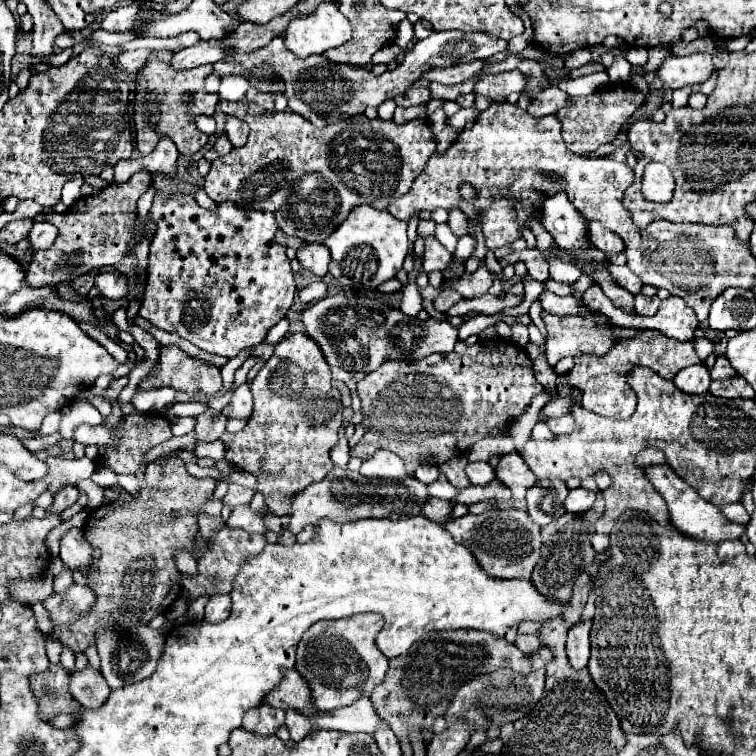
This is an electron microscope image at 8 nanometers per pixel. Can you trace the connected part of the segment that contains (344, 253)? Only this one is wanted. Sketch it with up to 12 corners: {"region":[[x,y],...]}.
{"region":[[356,206],[324,240],[350,288],[394,278],[406,222]]}

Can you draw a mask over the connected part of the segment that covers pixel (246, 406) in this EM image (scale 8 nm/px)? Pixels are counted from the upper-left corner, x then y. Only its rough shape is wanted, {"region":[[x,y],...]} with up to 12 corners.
{"region":[[248,384],[232,390],[232,400],[222,414],[250,418],[252,392]]}

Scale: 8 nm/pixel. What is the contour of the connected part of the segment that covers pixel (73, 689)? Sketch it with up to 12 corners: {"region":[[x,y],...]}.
{"region":[[96,668],[70,674],[70,694],[98,708],[110,688]]}

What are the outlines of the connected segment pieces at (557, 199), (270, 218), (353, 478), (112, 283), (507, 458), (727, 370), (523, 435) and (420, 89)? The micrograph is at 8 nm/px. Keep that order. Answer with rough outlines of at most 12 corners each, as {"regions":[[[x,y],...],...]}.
{"regions":[[[564,192],[542,204],[562,250],[586,248],[586,222]],[[156,194],[138,316],[228,358],[296,284],[272,212]],[[332,468],[290,502],[288,530],[320,518],[406,518],[428,500],[416,478]],[[96,274],[94,286],[112,300],[126,296],[126,276]],[[518,452],[504,454],[496,476],[524,498],[536,484]],[[716,356],[712,380],[736,376],[726,356]],[[542,390],[532,398],[520,418],[510,424],[508,434],[522,450],[530,440],[542,406],[550,392]],[[410,86],[394,98],[398,106],[416,106],[430,100],[428,86]]]}

